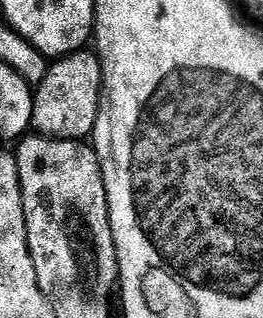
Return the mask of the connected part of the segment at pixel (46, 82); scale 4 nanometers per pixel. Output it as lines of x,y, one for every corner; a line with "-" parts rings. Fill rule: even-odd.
82,49
50,62
43,81
33,91
32,130
47,139
88,140
101,108
102,90
101,61
92,50

